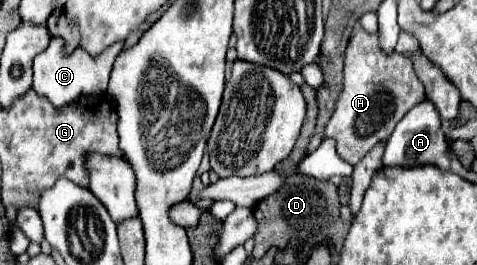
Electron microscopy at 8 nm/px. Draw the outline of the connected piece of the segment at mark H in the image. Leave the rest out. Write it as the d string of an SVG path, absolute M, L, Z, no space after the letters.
M357 31L345 49L343 59L343 89L337 97L333 115L325 127L323 139L335 139L337 155L351 165L357 165L379 141L389 139L403 115L423 101L425 89L413 73L413 63L405 55L385 55L379 49L377 35Z

